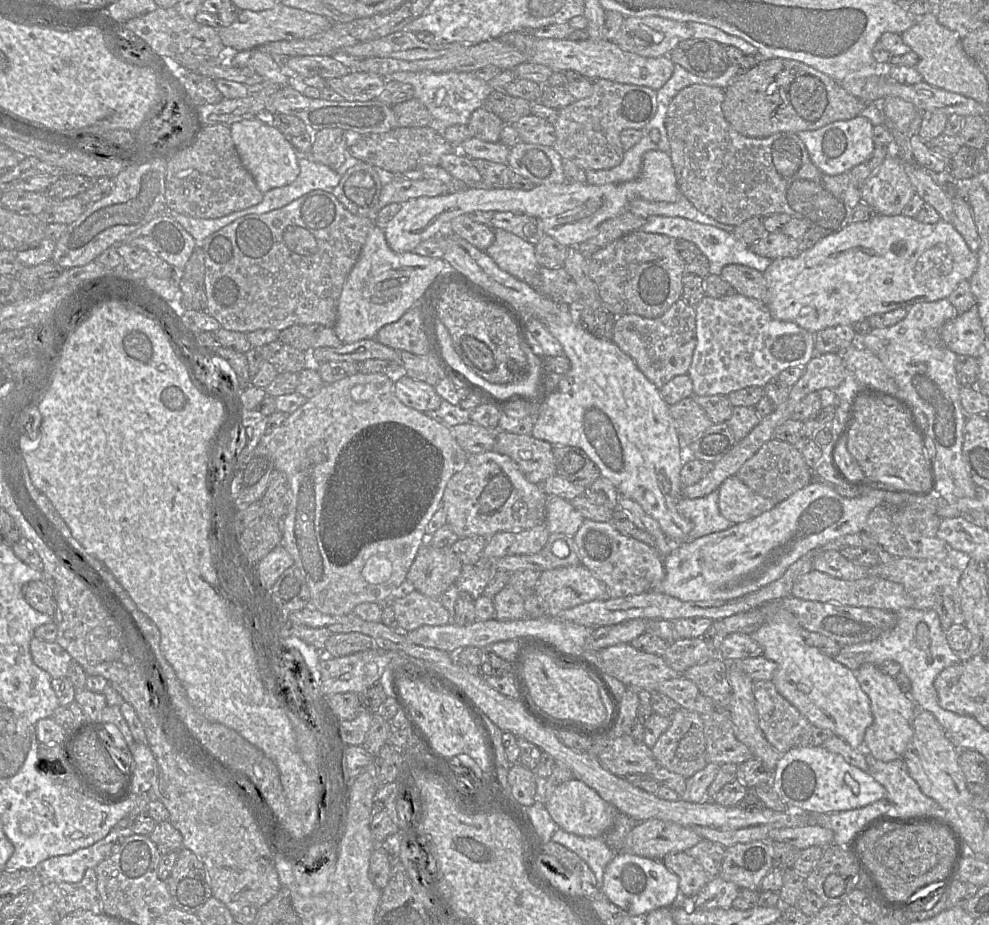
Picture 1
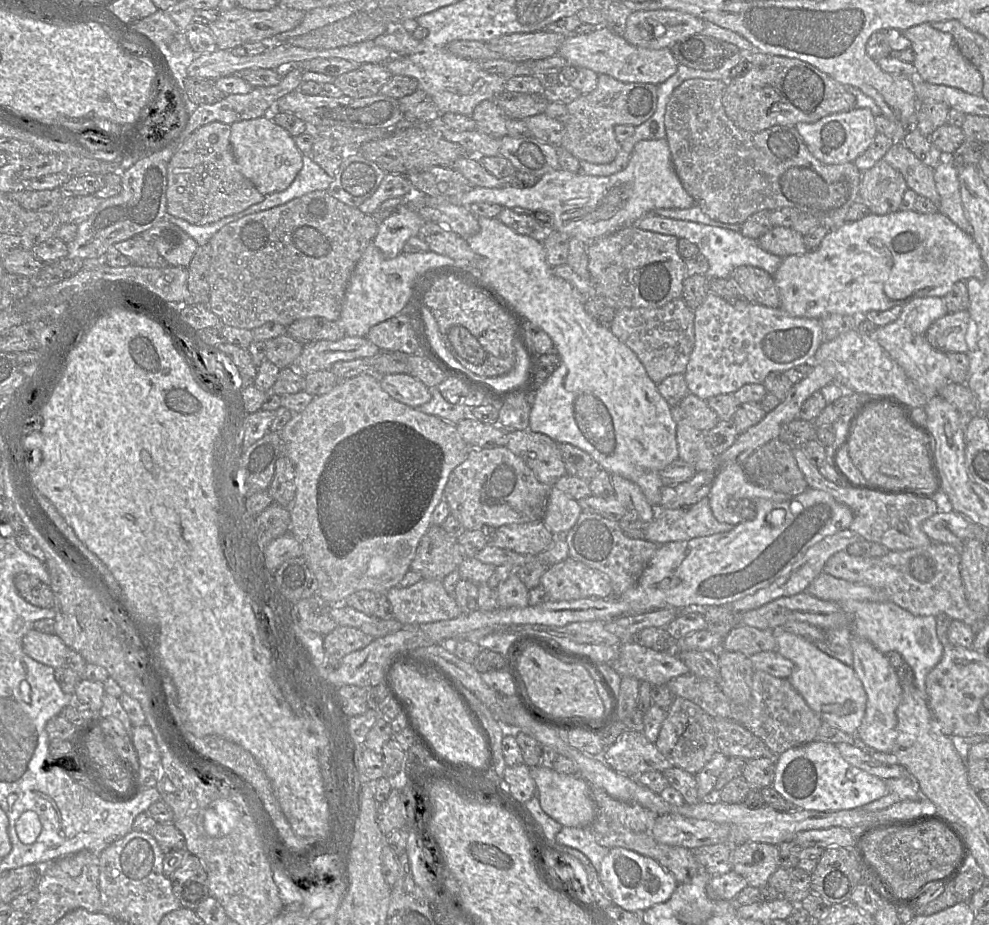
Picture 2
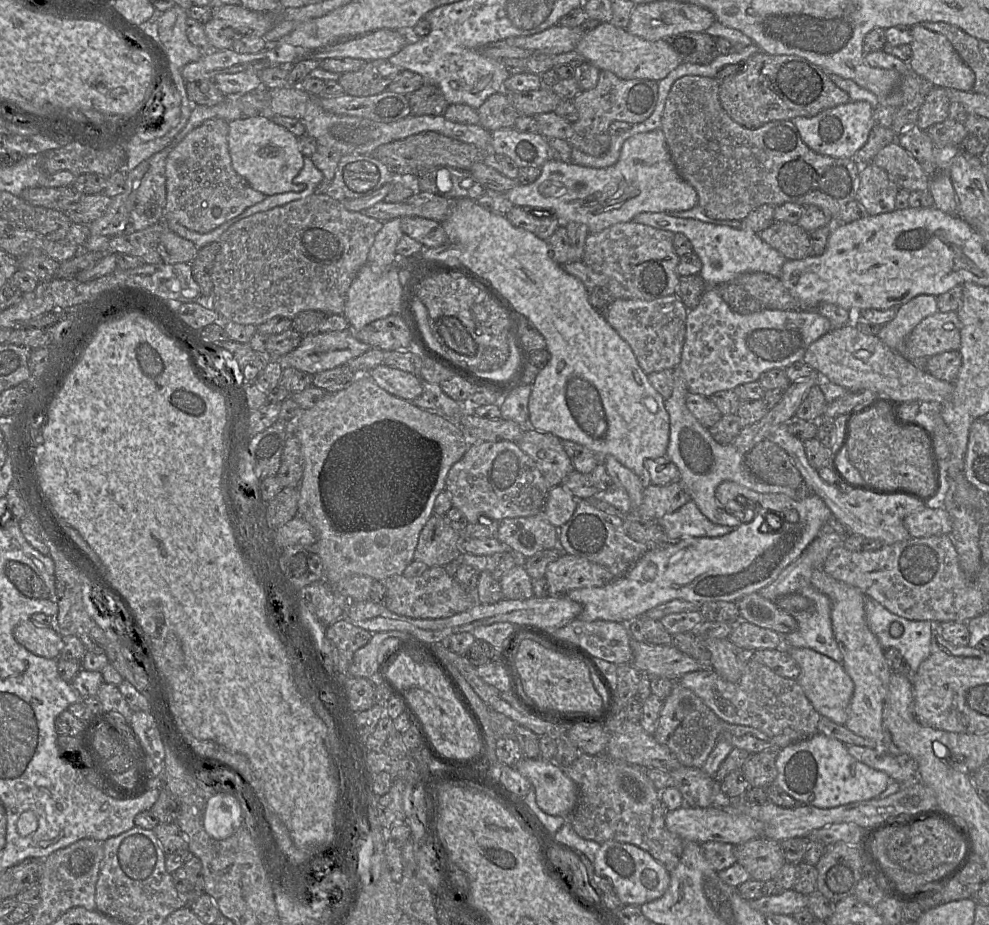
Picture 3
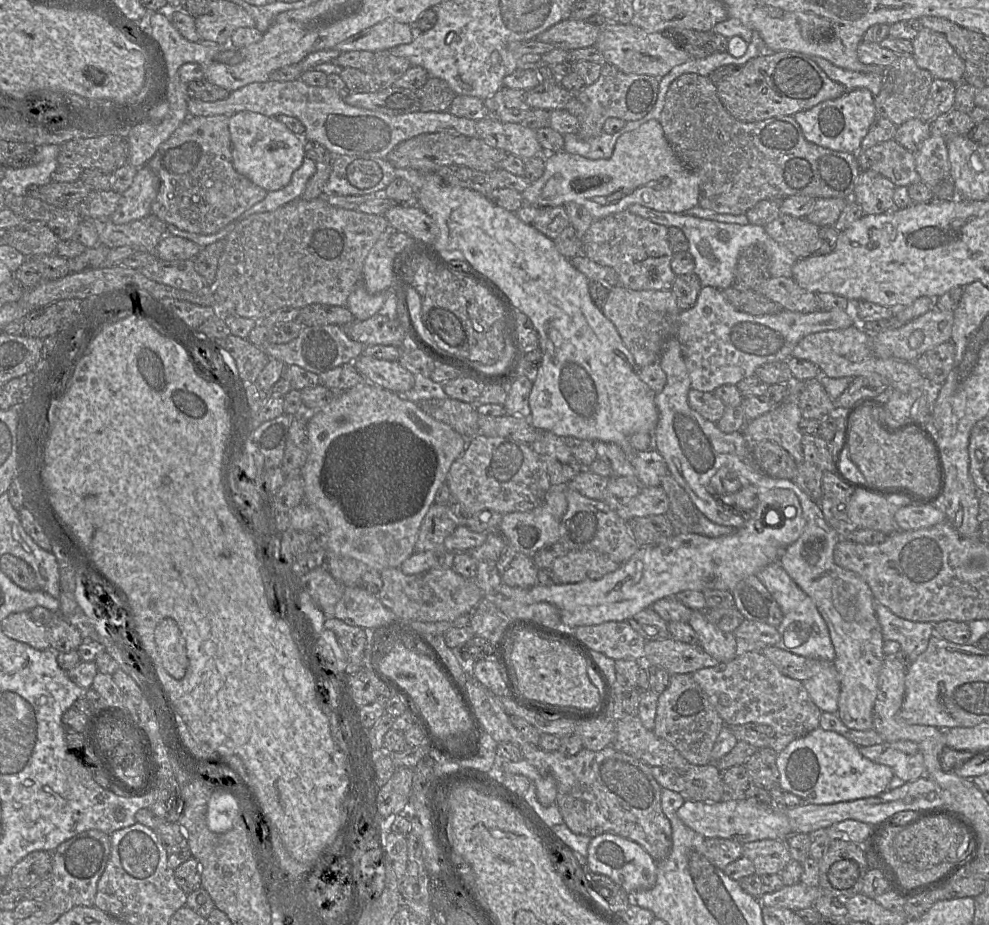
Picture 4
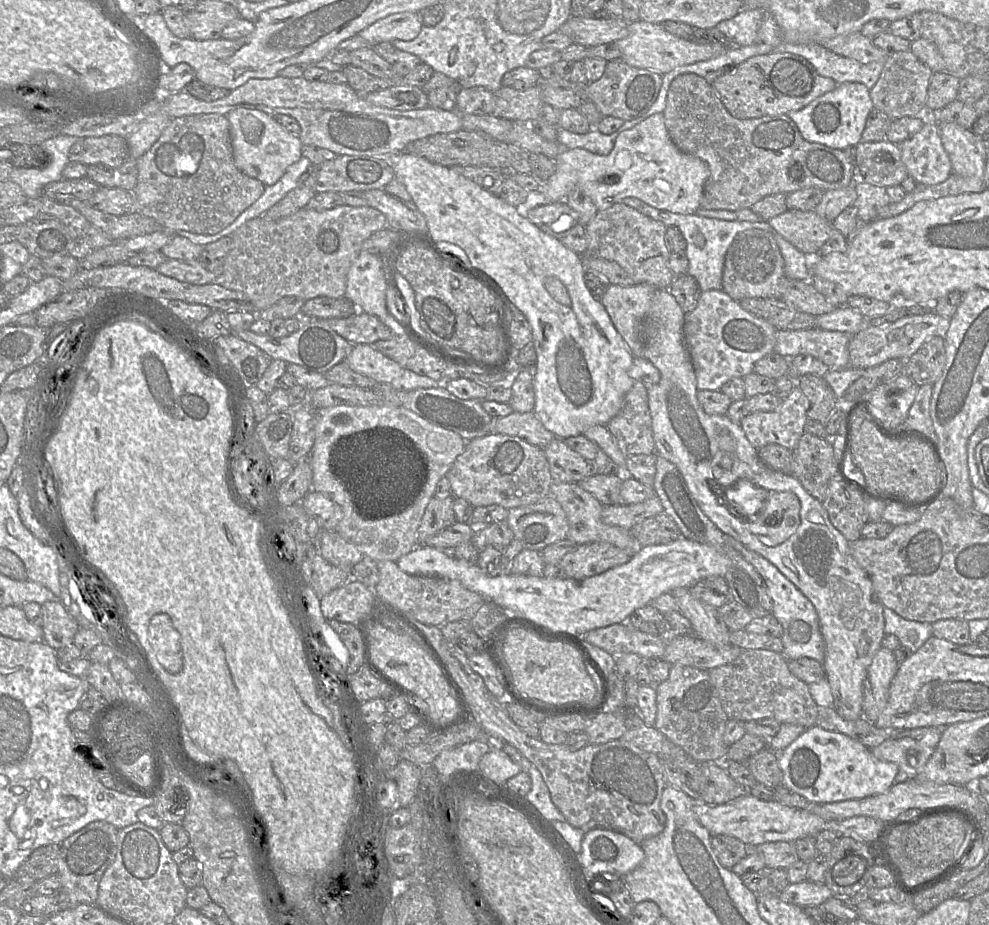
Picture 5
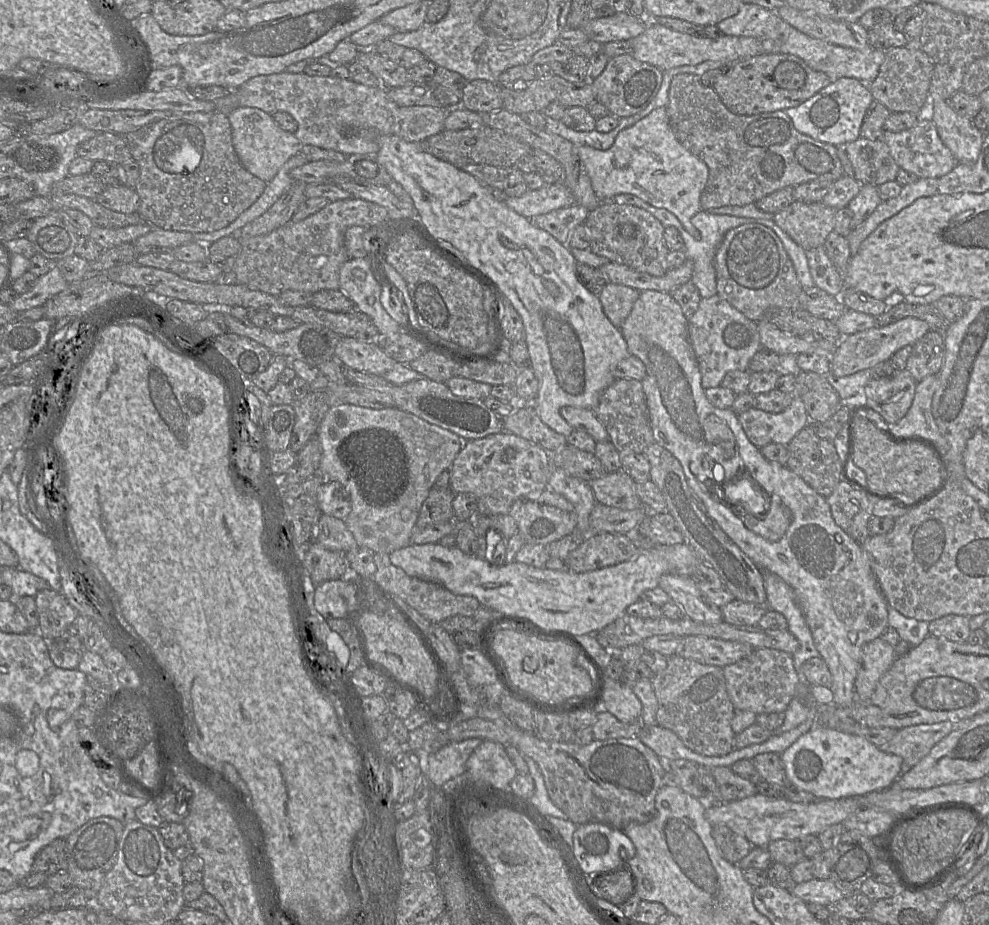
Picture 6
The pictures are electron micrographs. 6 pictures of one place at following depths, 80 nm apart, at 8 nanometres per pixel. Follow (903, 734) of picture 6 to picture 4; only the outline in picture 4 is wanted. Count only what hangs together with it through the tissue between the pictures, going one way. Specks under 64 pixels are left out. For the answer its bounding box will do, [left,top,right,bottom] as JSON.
[859,741,925,782]

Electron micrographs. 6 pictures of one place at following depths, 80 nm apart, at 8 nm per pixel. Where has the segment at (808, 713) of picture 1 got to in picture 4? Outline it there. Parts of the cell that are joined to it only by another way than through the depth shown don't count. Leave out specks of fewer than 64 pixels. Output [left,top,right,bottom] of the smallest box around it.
[803,659,840,714]

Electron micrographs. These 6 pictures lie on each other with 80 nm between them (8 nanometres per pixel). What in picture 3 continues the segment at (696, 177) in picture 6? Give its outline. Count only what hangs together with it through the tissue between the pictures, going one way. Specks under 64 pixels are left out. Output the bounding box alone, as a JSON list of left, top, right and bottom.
[503,128,698,233]

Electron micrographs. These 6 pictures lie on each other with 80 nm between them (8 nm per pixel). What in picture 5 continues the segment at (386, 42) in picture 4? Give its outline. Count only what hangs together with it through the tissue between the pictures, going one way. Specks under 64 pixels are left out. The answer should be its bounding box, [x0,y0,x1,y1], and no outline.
[357,12,422,48]

